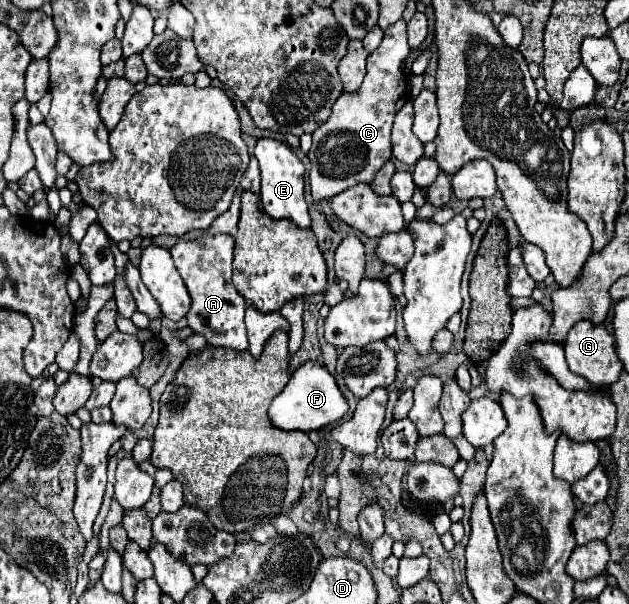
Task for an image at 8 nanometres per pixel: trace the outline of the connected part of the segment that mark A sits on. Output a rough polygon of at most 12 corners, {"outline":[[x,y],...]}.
{"outline":[[204,234],[170,252],[212,346],[248,348],[232,286],[234,238]]}

